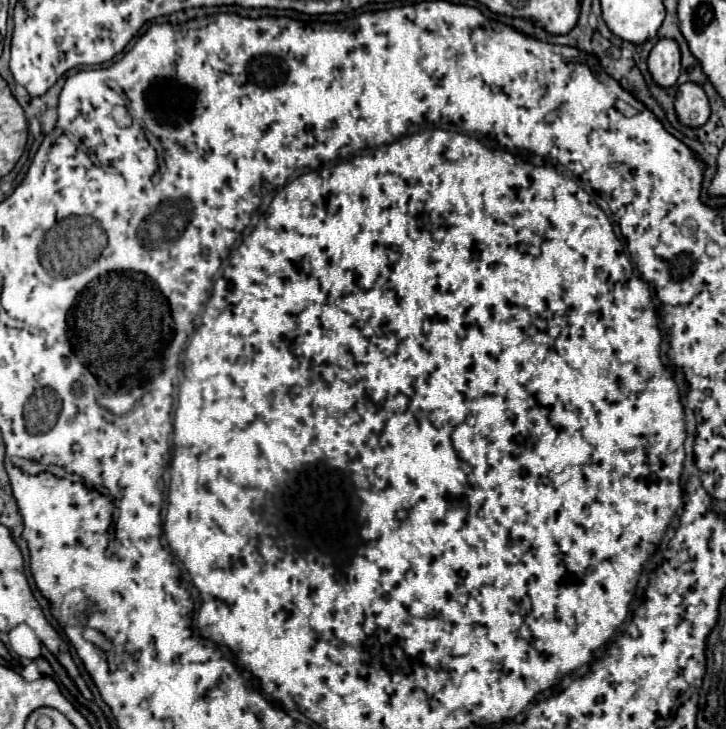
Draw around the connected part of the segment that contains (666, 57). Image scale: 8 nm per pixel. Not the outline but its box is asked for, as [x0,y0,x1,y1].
[648,38,680,88]

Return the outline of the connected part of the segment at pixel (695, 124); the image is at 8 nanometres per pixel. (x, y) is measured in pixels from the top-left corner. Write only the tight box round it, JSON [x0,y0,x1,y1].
[674,84,710,128]

